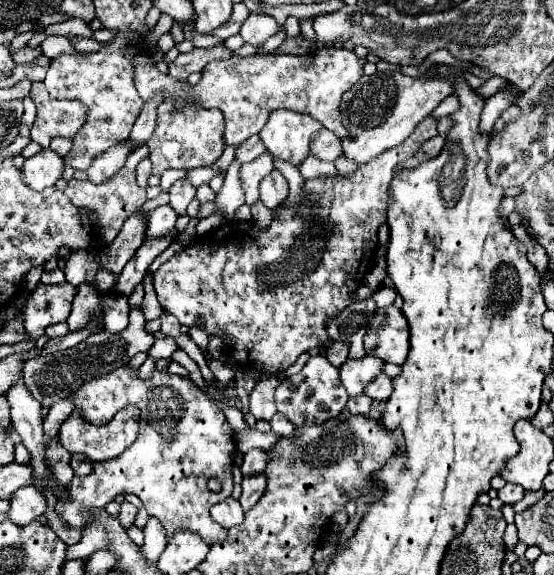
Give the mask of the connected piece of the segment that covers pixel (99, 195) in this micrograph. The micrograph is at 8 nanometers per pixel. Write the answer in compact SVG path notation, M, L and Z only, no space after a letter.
M140 146L136 150L132 150L126 158L126 164L104 184L94 184L90 180L76 180L72 178L64 190L64 194L74 202L74 206L78 206L80 210L90 210L96 216L96 224L98 224L98 234L104 238L106 244L110 244L114 240L114 236L120 232L124 220L138 212L142 208L142 204L148 200L146 192L136 184L136 164L148 156L148 146Z

